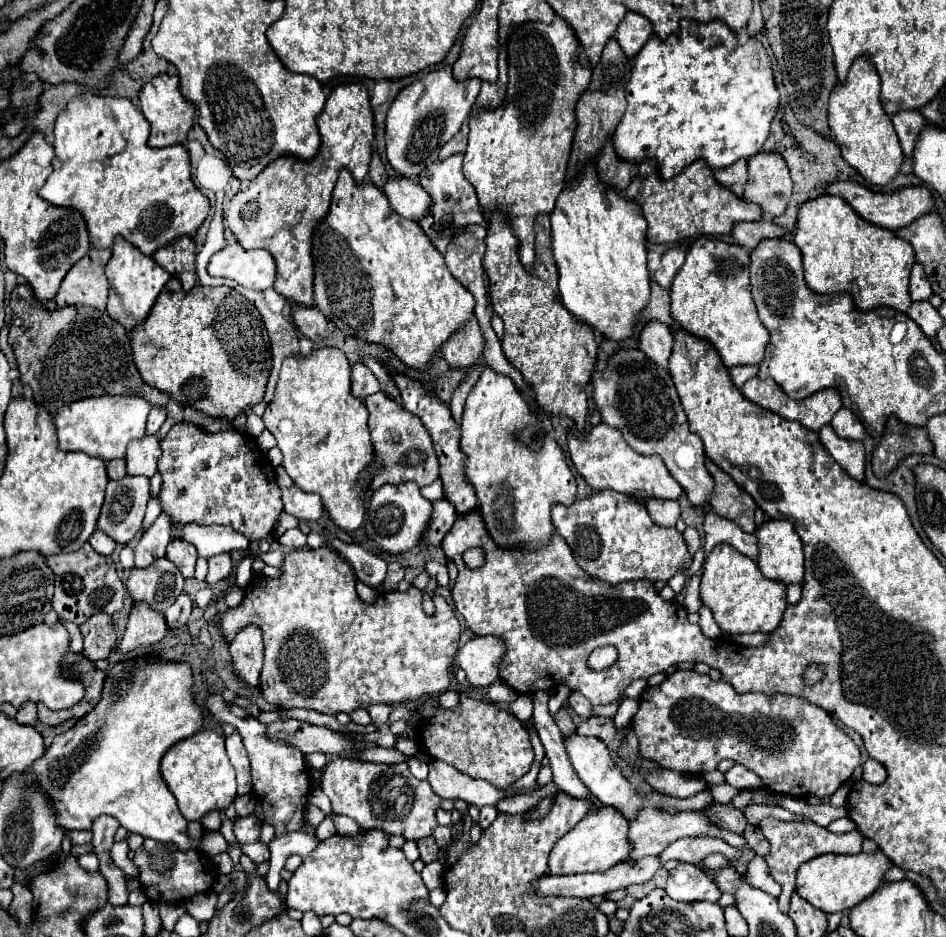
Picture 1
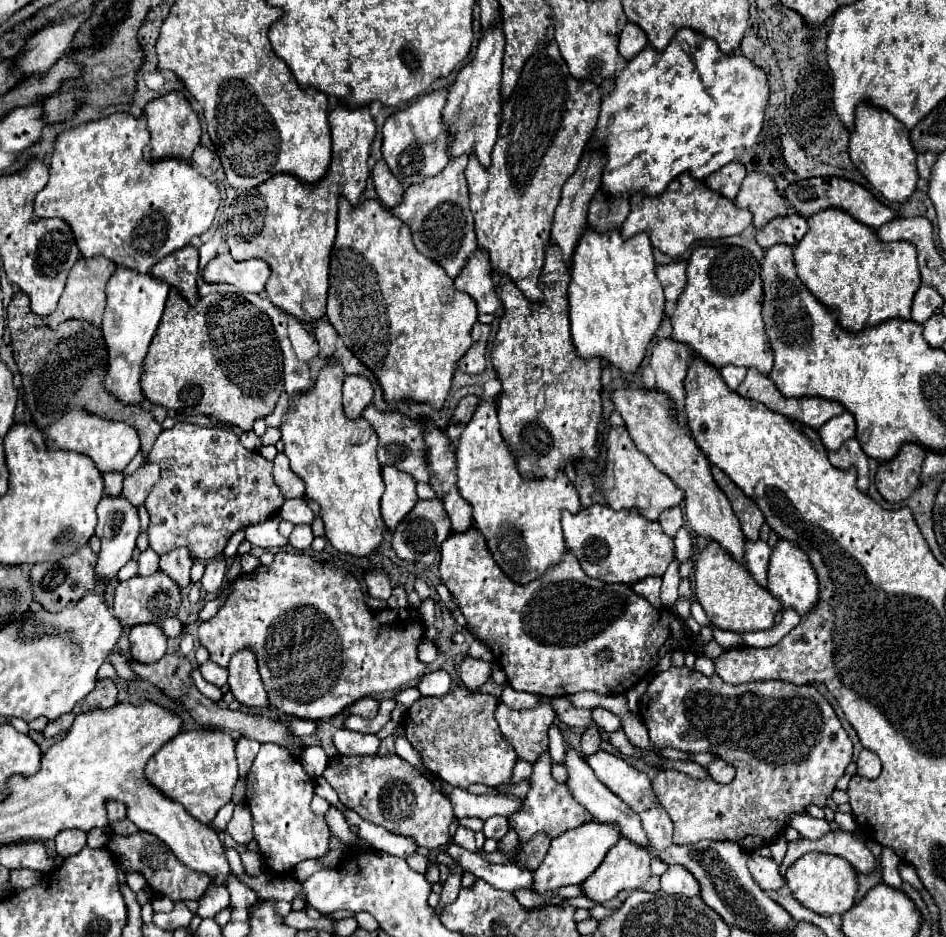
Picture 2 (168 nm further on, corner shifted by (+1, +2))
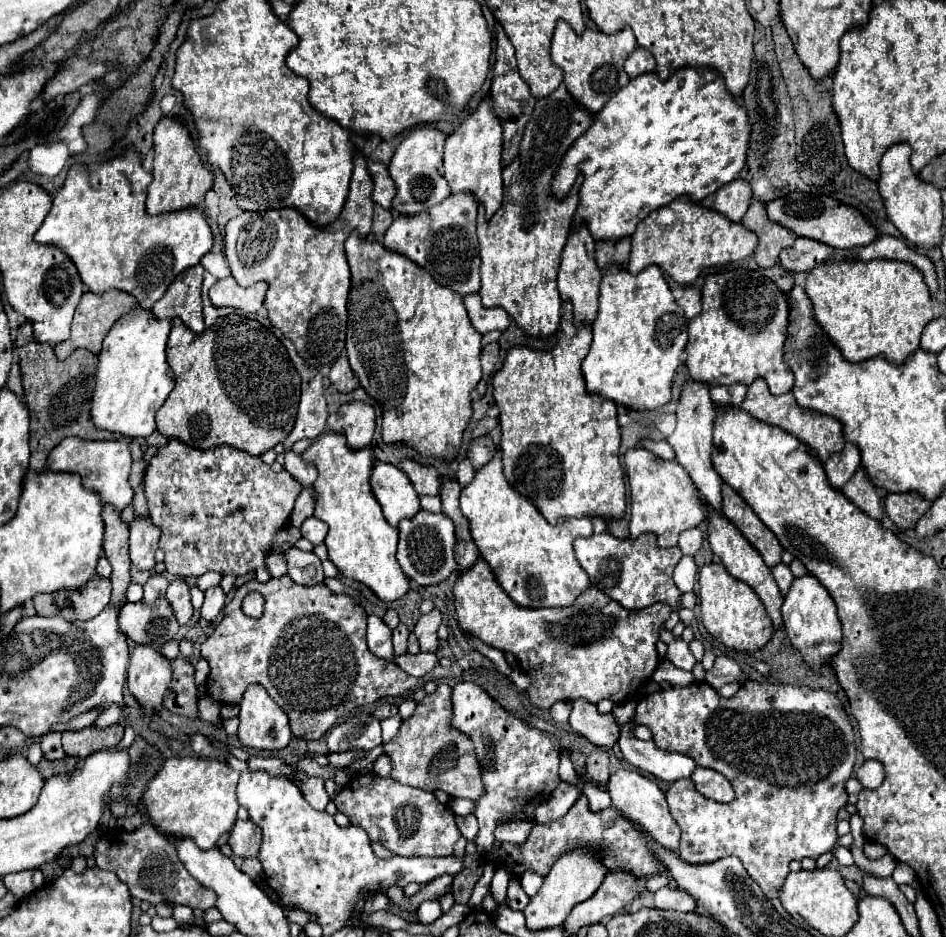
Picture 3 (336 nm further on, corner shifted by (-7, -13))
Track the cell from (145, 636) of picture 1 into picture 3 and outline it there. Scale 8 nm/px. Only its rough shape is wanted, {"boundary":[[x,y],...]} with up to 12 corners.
{"boundary":[[136,645],[128,689],[142,713],[164,709],[172,671],[154,647]]}

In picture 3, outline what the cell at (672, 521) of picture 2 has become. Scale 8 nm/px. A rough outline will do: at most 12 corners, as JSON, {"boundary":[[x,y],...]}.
{"boundary":[[686,529],[678,547],[682,555],[696,555],[704,545],[702,529]]}

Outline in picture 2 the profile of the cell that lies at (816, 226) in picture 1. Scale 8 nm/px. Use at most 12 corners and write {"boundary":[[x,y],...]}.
{"boundary":[[840,208],[794,246],[808,290],[852,332],[910,320],[916,248]]}

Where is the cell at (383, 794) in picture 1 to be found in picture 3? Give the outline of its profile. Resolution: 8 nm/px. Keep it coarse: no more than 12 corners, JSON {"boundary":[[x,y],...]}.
{"boundary":[[376,773],[336,795],[370,841],[448,857],[460,831],[434,793]]}

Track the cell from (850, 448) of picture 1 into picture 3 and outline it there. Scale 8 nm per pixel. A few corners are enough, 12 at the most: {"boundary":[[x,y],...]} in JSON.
{"boundary":[[858,469],[842,495],[872,519],[882,519],[876,487]]}

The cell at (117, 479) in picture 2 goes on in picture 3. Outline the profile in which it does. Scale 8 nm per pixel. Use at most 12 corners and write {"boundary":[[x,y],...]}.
{"boundary":[[104,505],[104,557],[112,565],[112,599],[126,605],[128,529]]}

